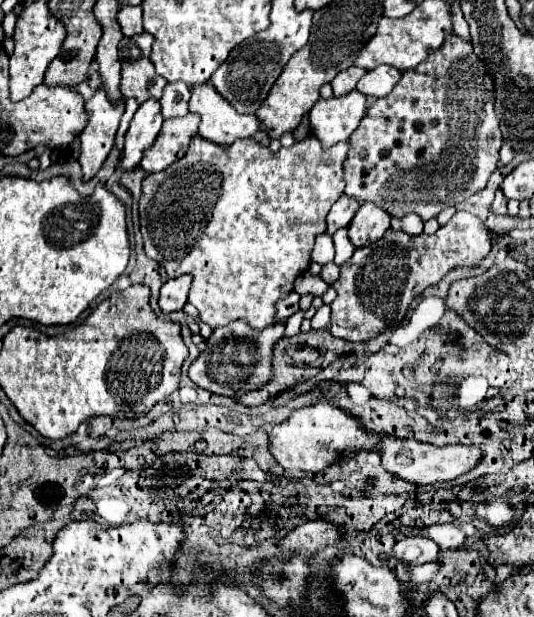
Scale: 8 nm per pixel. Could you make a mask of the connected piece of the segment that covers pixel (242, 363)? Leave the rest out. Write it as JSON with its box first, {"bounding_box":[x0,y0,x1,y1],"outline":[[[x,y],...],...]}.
{"bounding_box":[188,321,284,399],"outline":[[[236,321],[222,329],[214,329],[206,341],[208,349],[192,361],[188,369],[188,377],[194,383],[198,383],[198,387],[210,393],[226,395],[234,399],[240,399],[242,393],[258,391],[272,377],[272,349],[276,341],[282,339],[282,335],[284,335],[284,327],[278,323],[262,331],[250,329],[250,325],[244,325],[244,321]]]}

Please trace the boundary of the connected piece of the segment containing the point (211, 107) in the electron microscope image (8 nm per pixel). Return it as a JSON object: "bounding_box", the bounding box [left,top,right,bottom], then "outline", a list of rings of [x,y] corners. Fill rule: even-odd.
{"bounding_box":[190,83,260,147],"outline":[[[212,83],[194,85],[190,111],[200,115],[200,135],[222,147],[232,145],[236,139],[250,137],[260,129],[258,117],[252,113],[238,113],[228,101],[224,101]]]}

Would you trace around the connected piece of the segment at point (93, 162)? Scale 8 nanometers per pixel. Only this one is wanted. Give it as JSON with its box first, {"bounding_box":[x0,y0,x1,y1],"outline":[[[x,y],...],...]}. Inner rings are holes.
{"bounding_box":[78,89,124,181],"outline":[[[102,89],[86,101],[86,109],[90,113],[86,129],[80,133],[80,157],[78,163],[82,167],[82,181],[90,181],[100,171],[102,163],[110,155],[114,147],[114,137],[118,131],[120,117],[124,113],[124,99],[120,105],[112,105]]]}

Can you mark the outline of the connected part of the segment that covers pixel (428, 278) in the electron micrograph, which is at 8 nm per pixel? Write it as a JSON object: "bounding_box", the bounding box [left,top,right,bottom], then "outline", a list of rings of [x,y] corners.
{"bounding_box":[332,211,492,341],"outline":[[[456,211],[450,223],[434,235],[410,237],[404,231],[388,231],[384,239],[354,251],[352,259],[340,267],[340,279],[334,283],[338,297],[332,307],[332,337],[344,341],[370,341],[384,329],[402,325],[410,303],[424,289],[438,285],[456,267],[478,267],[492,251],[488,227],[466,211]]]}

